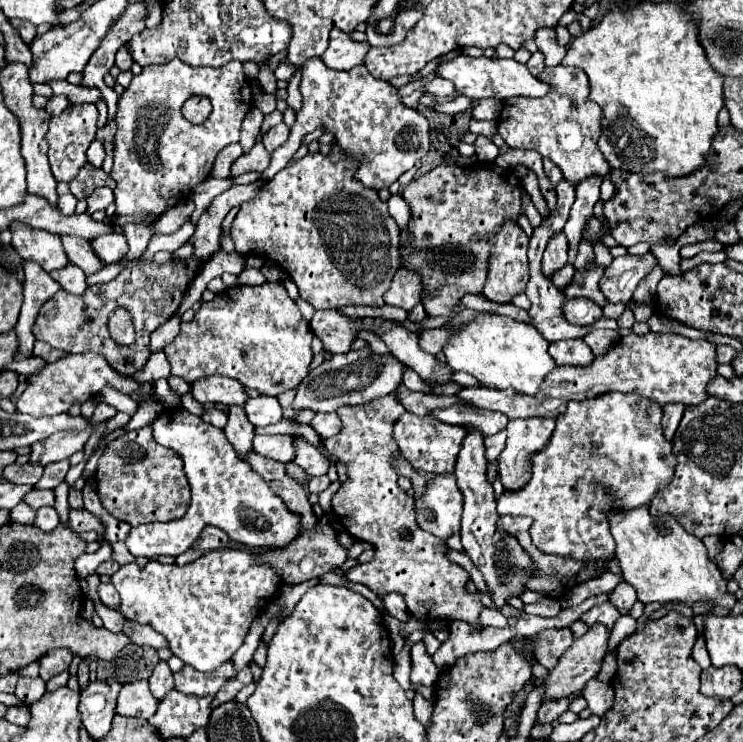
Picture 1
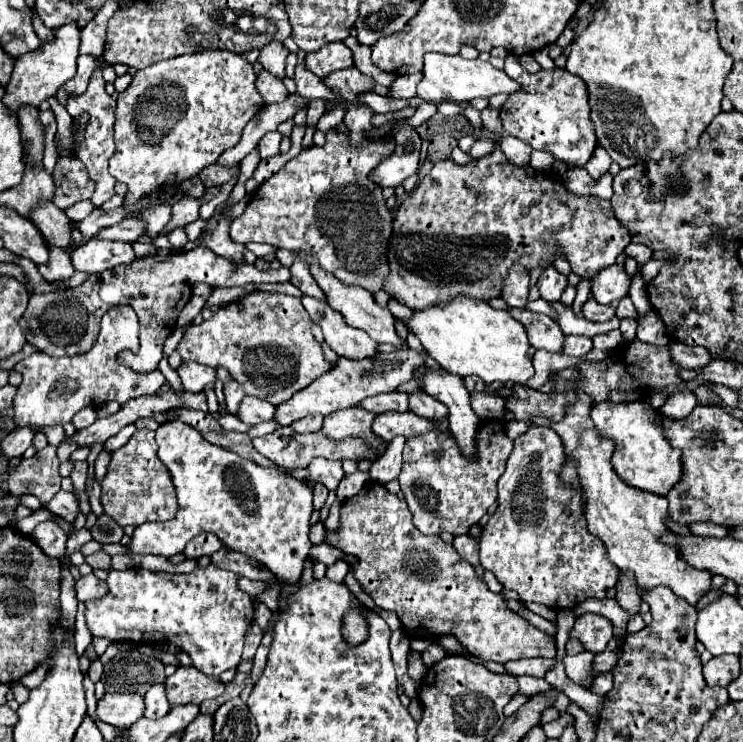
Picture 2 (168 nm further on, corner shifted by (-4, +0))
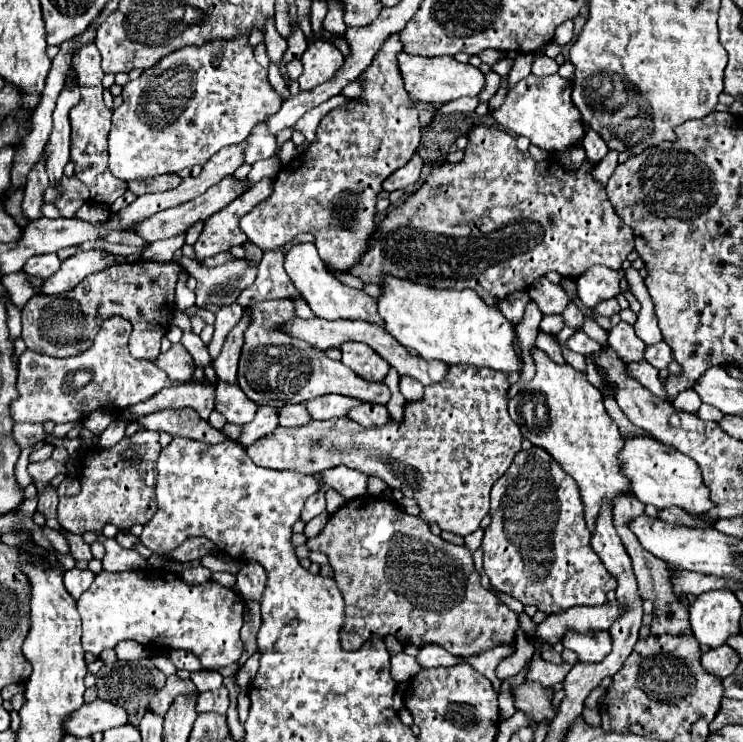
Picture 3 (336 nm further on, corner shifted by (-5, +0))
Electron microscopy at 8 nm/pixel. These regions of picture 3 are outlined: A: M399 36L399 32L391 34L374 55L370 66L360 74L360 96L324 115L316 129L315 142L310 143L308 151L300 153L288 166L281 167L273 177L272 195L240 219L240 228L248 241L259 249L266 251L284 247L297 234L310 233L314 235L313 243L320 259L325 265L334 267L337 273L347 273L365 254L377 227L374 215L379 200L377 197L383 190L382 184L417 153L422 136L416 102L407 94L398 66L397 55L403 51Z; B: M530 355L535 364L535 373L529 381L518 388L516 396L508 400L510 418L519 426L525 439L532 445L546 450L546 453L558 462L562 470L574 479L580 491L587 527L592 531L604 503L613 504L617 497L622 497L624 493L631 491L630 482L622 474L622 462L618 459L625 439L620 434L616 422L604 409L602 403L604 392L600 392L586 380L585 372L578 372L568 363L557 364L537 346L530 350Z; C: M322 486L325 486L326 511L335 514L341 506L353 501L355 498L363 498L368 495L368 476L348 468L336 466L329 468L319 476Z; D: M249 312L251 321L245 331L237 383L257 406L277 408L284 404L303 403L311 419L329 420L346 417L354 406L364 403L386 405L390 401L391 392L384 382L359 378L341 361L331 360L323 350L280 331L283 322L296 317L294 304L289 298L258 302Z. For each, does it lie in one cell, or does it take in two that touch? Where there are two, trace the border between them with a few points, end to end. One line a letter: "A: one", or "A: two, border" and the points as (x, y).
A: one
B: one
C: two, border (325, 487), (329, 486), (335, 489), (347, 500)
D: two, border (365, 402), (338, 393), (325, 393), (321, 396), (312, 397), (303, 403)

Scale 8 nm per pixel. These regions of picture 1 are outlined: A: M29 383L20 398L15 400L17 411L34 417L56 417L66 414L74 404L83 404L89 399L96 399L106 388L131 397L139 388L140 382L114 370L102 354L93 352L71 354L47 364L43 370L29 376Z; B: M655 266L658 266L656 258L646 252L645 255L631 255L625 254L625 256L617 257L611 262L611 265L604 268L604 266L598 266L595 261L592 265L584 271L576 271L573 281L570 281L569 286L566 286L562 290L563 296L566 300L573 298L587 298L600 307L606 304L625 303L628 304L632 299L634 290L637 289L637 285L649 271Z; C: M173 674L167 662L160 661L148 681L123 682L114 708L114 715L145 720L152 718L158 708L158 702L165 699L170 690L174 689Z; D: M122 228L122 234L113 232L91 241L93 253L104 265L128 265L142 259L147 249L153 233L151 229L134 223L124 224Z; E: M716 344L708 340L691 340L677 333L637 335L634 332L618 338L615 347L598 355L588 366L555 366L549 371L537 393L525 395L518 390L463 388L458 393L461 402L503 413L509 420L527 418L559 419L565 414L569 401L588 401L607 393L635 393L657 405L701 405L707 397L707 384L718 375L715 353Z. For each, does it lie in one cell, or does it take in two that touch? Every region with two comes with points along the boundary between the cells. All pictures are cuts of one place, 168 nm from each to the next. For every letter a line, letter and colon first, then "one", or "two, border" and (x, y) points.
A: one
B: two, border (605, 268), (599, 280), (599, 288), (609, 303)
C: two, border (148, 681), (149, 693), (157, 703)
D: two, border (124, 233), (128, 248), (117, 262)
E: one

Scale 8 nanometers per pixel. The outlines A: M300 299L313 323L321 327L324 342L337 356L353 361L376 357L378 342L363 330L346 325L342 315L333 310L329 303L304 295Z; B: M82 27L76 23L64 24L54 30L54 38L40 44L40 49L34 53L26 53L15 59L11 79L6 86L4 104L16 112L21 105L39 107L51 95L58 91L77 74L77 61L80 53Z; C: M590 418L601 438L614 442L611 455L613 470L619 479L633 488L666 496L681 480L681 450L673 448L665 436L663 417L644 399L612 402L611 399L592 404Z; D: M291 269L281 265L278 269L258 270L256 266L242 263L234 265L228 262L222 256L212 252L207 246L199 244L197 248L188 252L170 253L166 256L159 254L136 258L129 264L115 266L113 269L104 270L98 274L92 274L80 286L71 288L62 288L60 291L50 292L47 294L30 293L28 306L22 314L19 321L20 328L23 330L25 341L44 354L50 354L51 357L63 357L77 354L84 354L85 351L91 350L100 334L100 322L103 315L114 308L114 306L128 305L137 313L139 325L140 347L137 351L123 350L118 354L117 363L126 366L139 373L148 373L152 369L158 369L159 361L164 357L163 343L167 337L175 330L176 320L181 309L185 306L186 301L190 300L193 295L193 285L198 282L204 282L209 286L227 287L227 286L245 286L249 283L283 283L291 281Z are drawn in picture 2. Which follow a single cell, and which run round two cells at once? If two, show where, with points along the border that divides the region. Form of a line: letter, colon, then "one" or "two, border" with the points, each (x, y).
A: one
B: one
C: one
D: one

